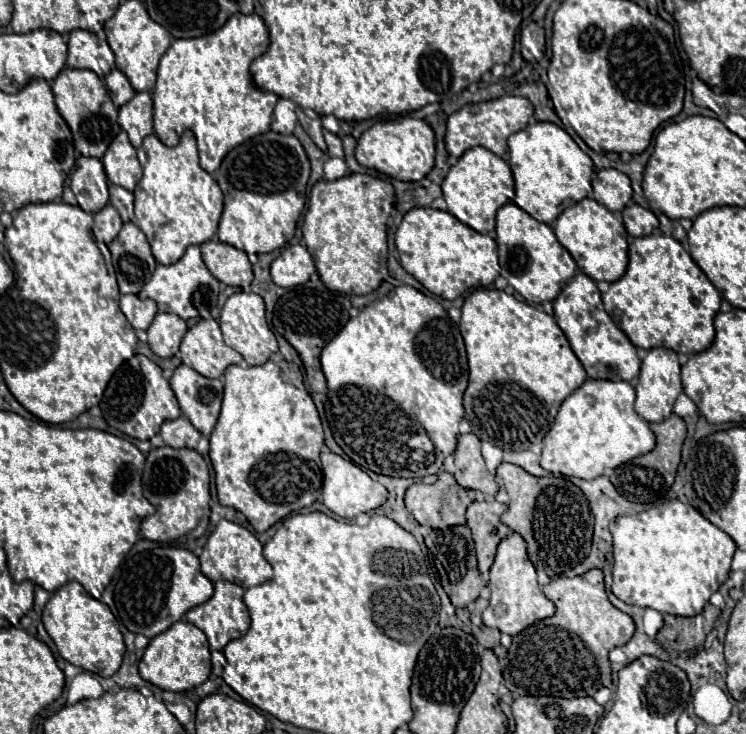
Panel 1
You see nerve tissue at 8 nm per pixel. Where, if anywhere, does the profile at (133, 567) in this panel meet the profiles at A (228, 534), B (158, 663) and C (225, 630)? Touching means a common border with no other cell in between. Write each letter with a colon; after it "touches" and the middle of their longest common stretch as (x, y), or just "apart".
A: touches (203, 573)
B: touches (167, 628)
C: touches (203, 602)

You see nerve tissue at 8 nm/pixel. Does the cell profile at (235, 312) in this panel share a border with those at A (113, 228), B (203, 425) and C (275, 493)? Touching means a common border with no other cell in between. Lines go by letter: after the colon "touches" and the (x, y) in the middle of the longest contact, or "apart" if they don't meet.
A: apart
B: apart
C: touches (261, 364)

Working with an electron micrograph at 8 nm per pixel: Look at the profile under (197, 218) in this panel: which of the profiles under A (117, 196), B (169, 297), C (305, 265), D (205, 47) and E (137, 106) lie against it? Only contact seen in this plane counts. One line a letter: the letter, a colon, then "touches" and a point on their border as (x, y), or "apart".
A: touches (133, 205)
B: touches (180, 257)
C: apart
D: touches (179, 142)
E: touches (143, 139)

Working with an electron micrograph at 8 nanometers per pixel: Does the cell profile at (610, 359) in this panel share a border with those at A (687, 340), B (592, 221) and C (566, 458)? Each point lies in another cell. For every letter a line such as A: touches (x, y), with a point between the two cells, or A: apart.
A: touches (617, 325)
B: touches (587, 275)
C: touches (611, 380)

